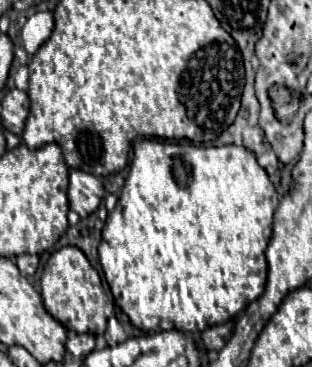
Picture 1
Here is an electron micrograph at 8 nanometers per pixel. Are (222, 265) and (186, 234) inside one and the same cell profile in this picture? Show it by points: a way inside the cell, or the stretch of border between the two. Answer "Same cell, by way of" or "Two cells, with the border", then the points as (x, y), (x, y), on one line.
Same cell, by way of (219, 256)

